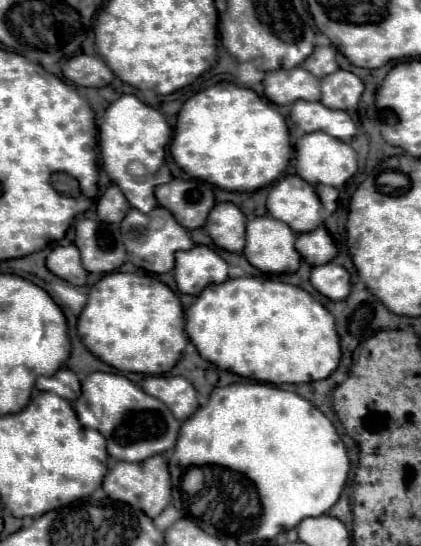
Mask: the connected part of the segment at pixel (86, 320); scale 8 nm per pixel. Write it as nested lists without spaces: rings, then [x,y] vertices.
[[[112,272],[96,282],[88,294],[88,304],[78,316],[78,334],[86,348],[102,362],[110,364],[120,372],[142,372],[142,374],[166,374],[180,360],[184,346],[188,344],[184,332],[184,310],[178,296],[158,278],[148,273]]]

